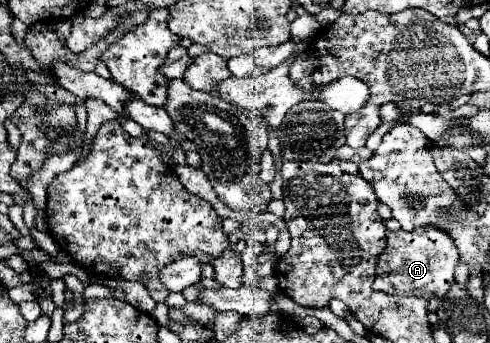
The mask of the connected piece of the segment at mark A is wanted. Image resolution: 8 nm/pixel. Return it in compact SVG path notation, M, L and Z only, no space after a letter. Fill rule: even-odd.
M414 229L414 231L388 231L386 251L378 261L378 275L374 289L392 295L420 295L428 299L430 311L436 311L446 301L454 283L454 271L458 265L458 249L454 241L440 229Z

